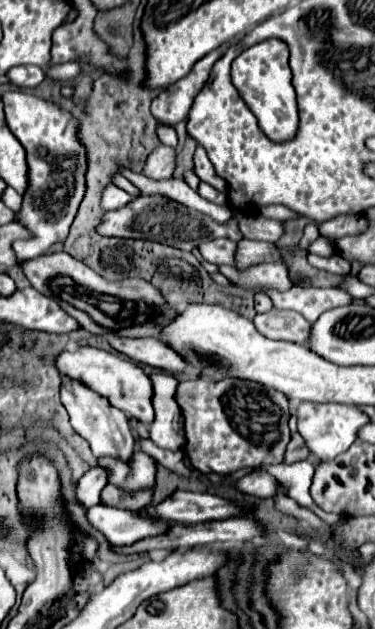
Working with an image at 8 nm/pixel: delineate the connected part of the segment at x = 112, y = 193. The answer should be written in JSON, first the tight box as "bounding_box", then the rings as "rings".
{"bounding_box":[100,184,130,210],"rings":[[[110,184],[110,186],[104,186],[102,190],[102,196],[100,196],[100,206],[102,210],[116,210],[116,208],[122,208],[124,202],[130,202],[130,194],[124,192],[122,188]]]}

